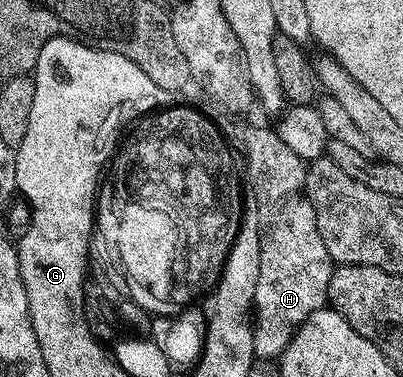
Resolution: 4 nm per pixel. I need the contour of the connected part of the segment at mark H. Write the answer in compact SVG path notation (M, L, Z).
M250 127L242 135L242 143L246 146L246 171L244 167L244 175L250 178L250 187L248 183L248 191L254 194L253 202L258 209L258 228L260 229L260 251L278 251L278 255L270 255L270 267L266 267L266 271L262 273L262 283L256 281L256 293L254 294L254 309L252 312L252 345L254 346L254 357L258 361L274 361L284 353L284 349L292 341L292 337L300 329L300 325L304 325L304 321L308 321L308 317L312 317L312 313L323 310L327 306L328 300L326 290L328 289L328 281L332 270L331 257L324 249L324 241L320 241L320 233L316 229L316 213L312 209L312 205L306 196L306 168L307 164L300 158L296 157L296 153L292 153L292 149L288 149L288 145L284 145L284 141L280 141L277 130L266 127Z

